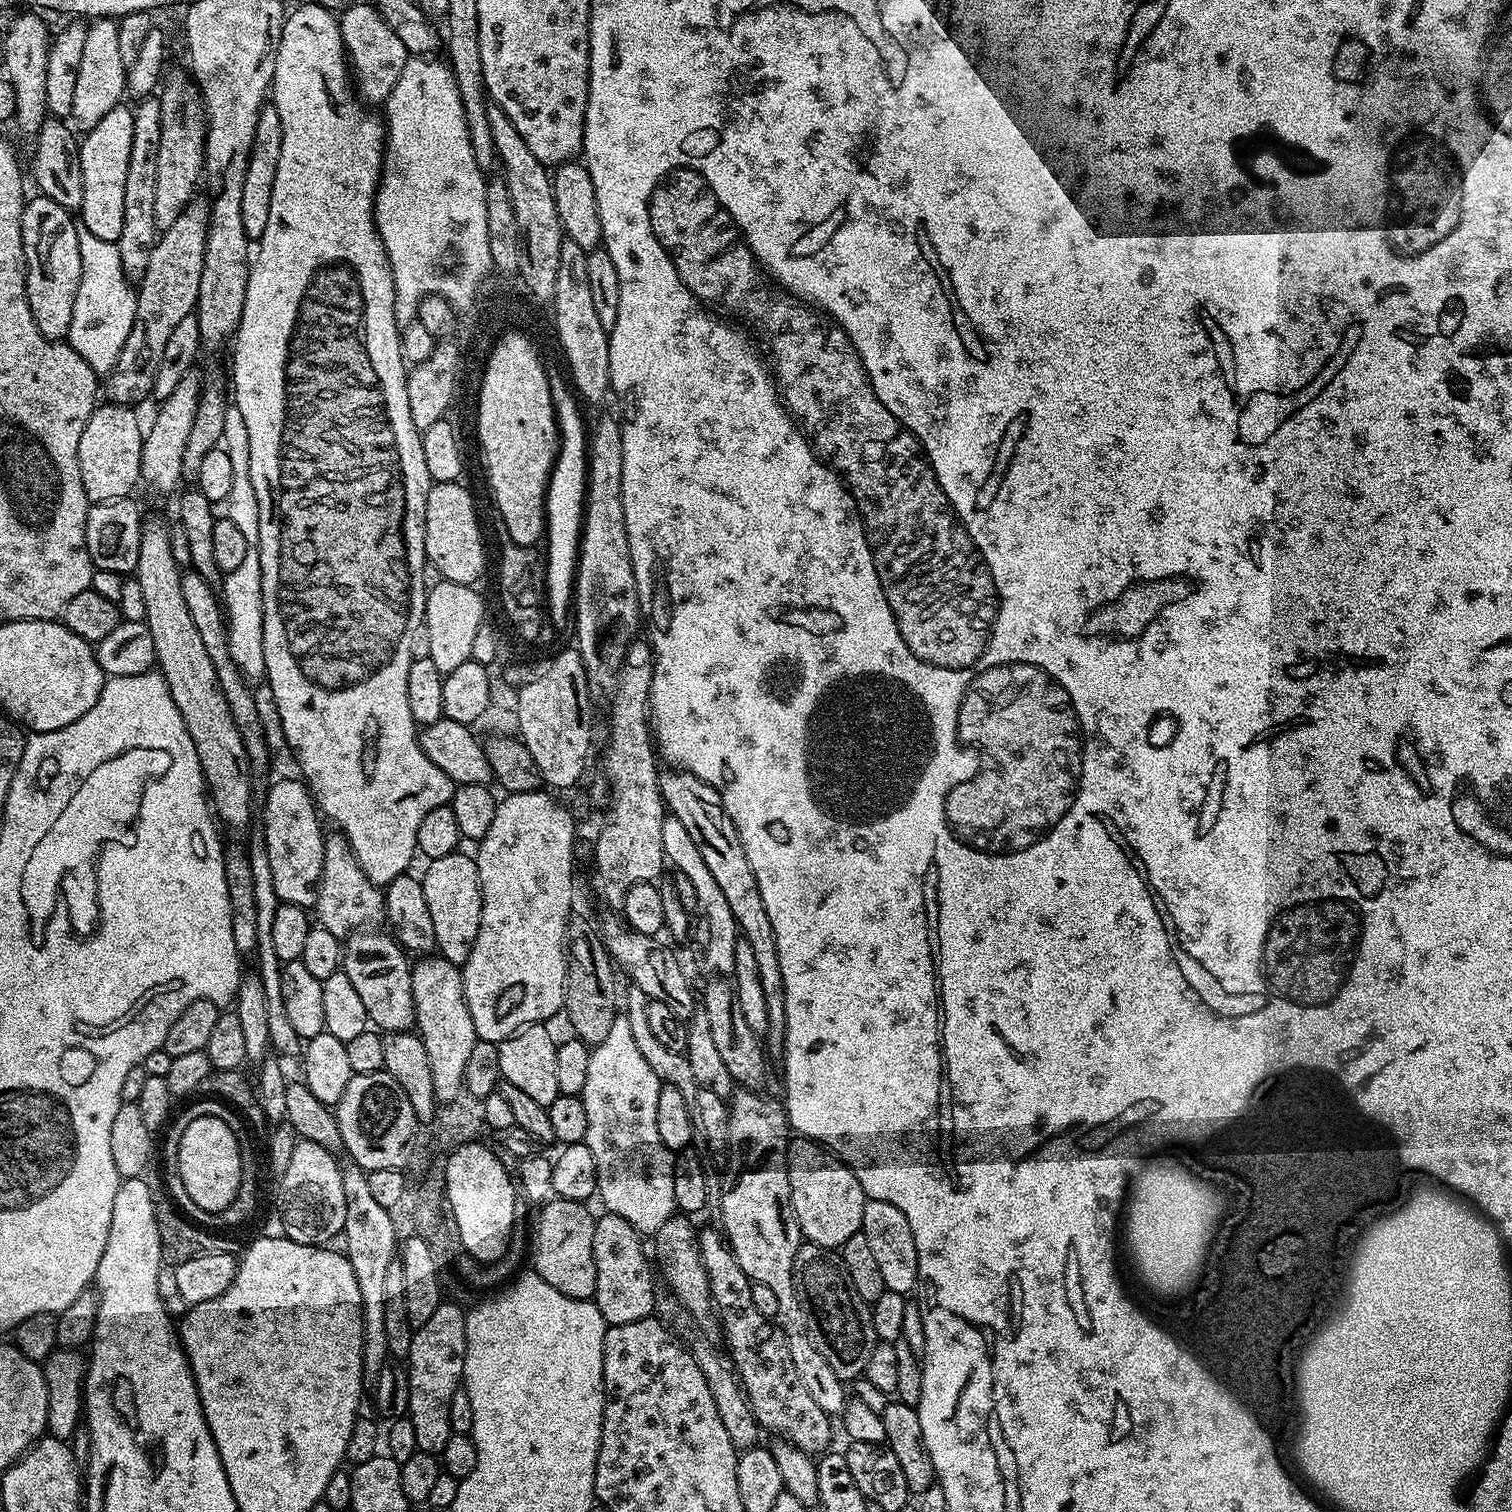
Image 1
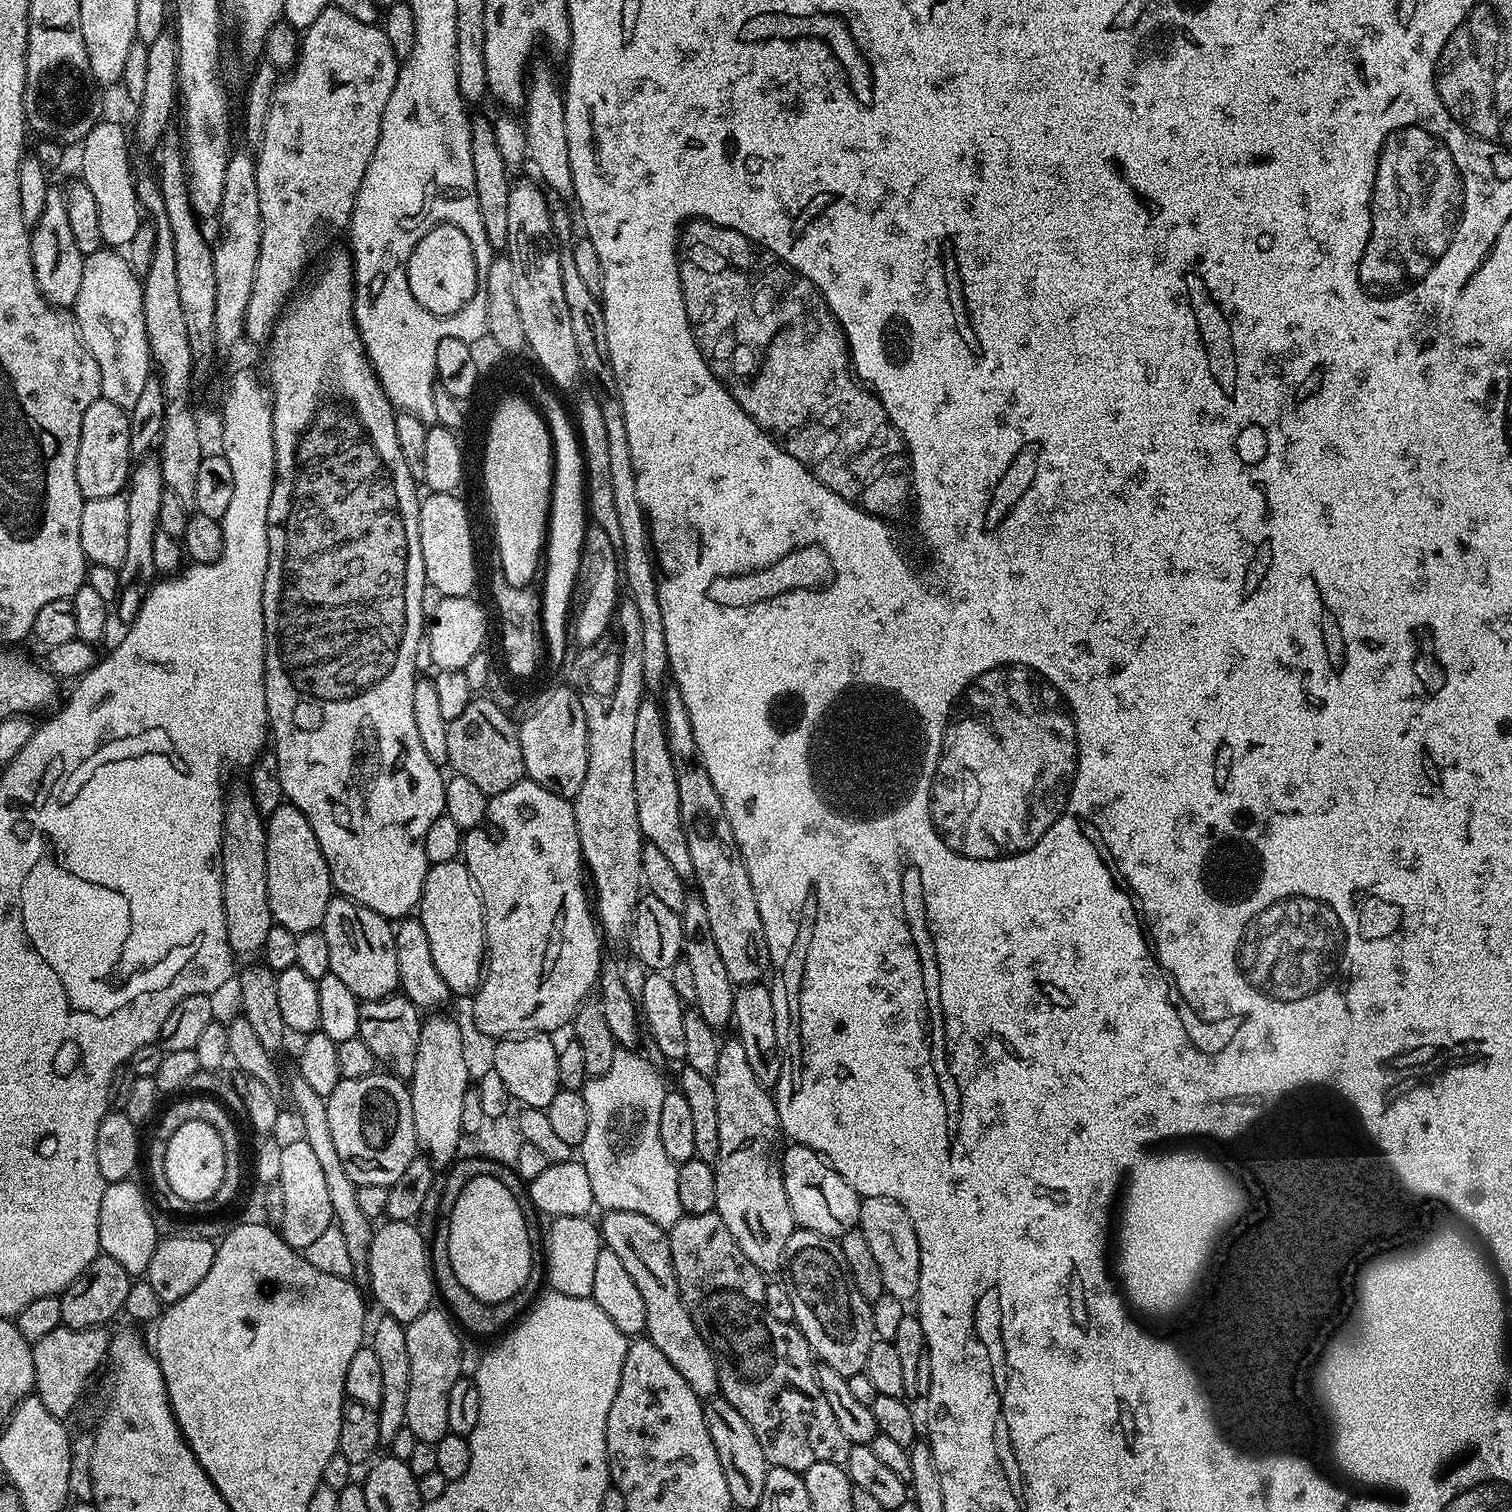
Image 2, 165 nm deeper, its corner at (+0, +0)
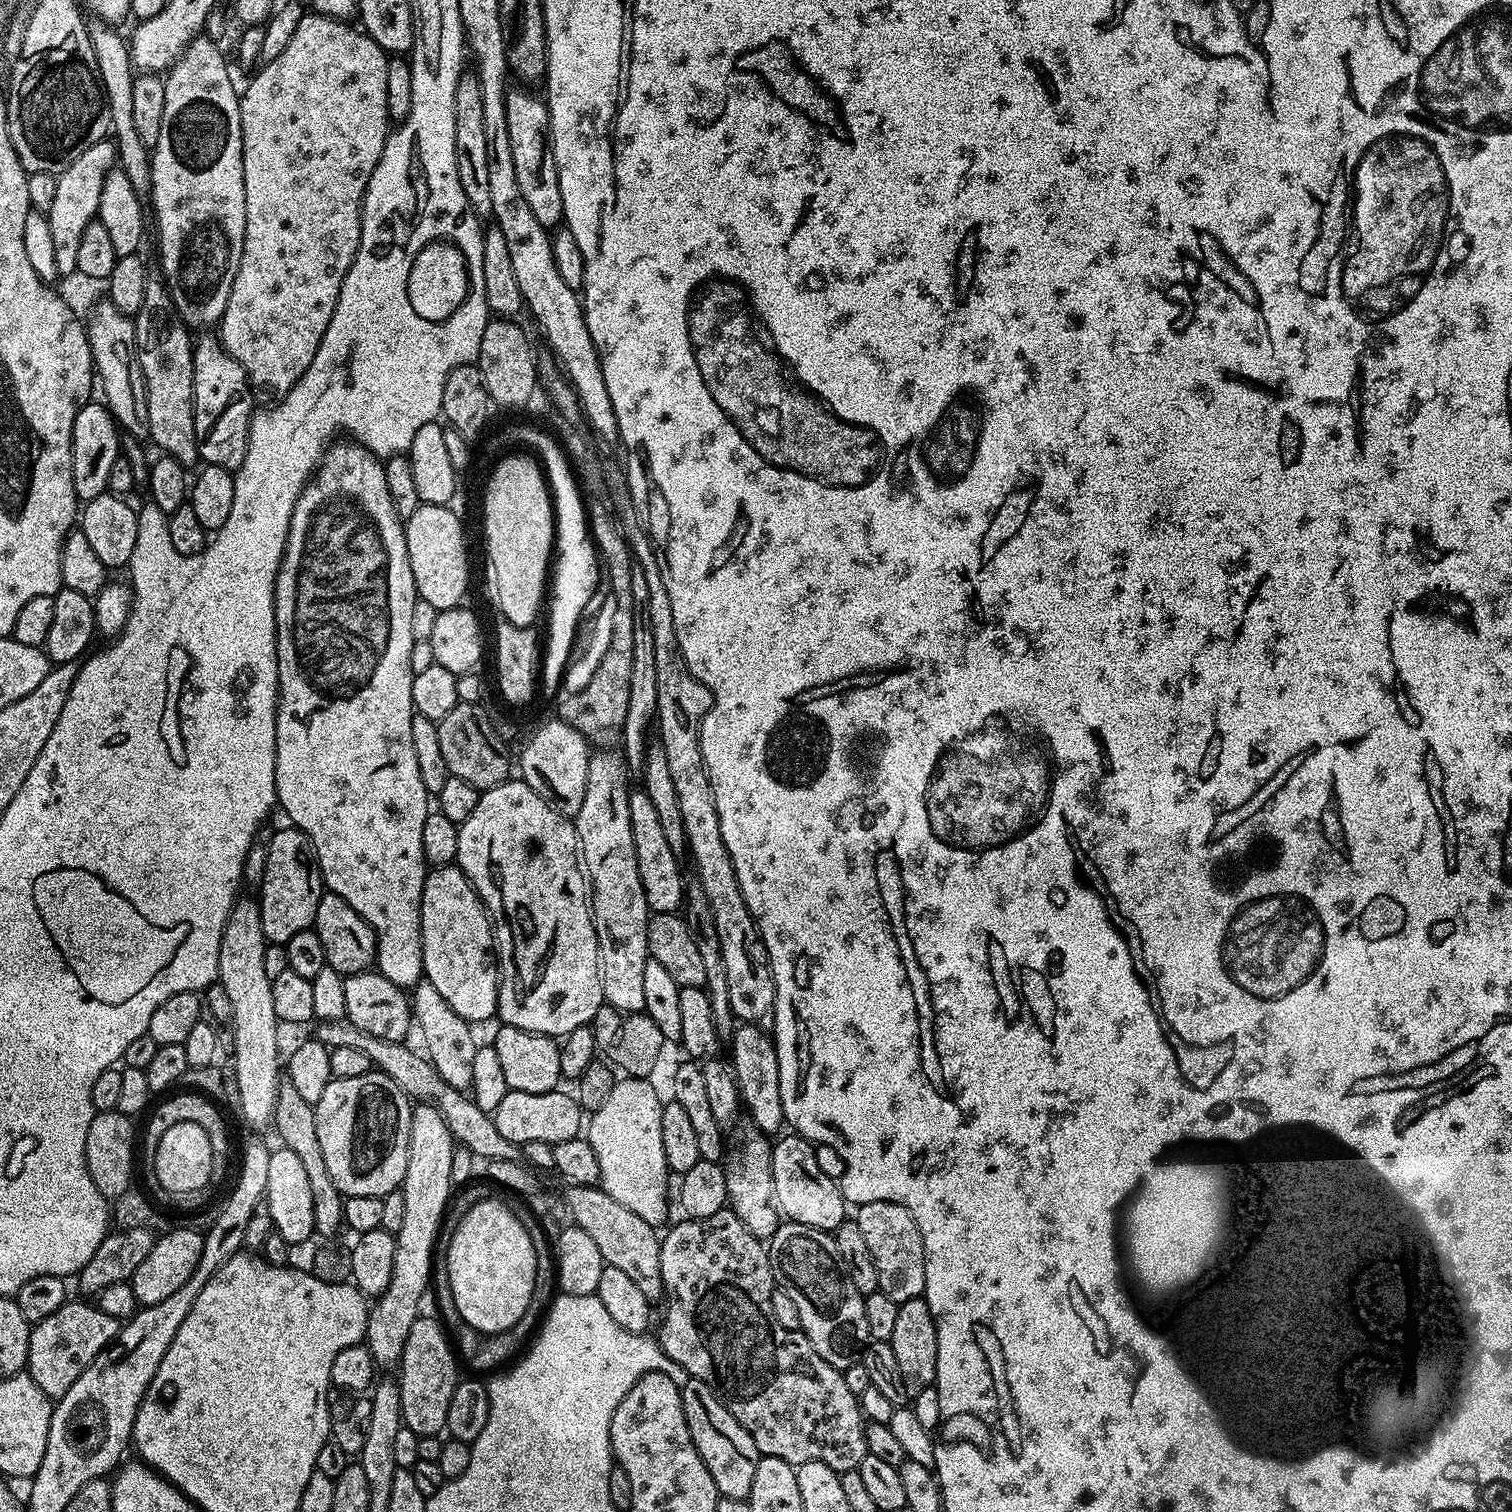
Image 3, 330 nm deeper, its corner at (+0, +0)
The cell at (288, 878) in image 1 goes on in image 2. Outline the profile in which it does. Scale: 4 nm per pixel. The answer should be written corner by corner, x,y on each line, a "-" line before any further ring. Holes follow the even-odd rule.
287,802
280,804
274,814
266,817
266,890
273,921
297,934
317,931
323,925
326,906
334,899
332,875
328,873
328,863
318,838
314,830
310,830
306,814

